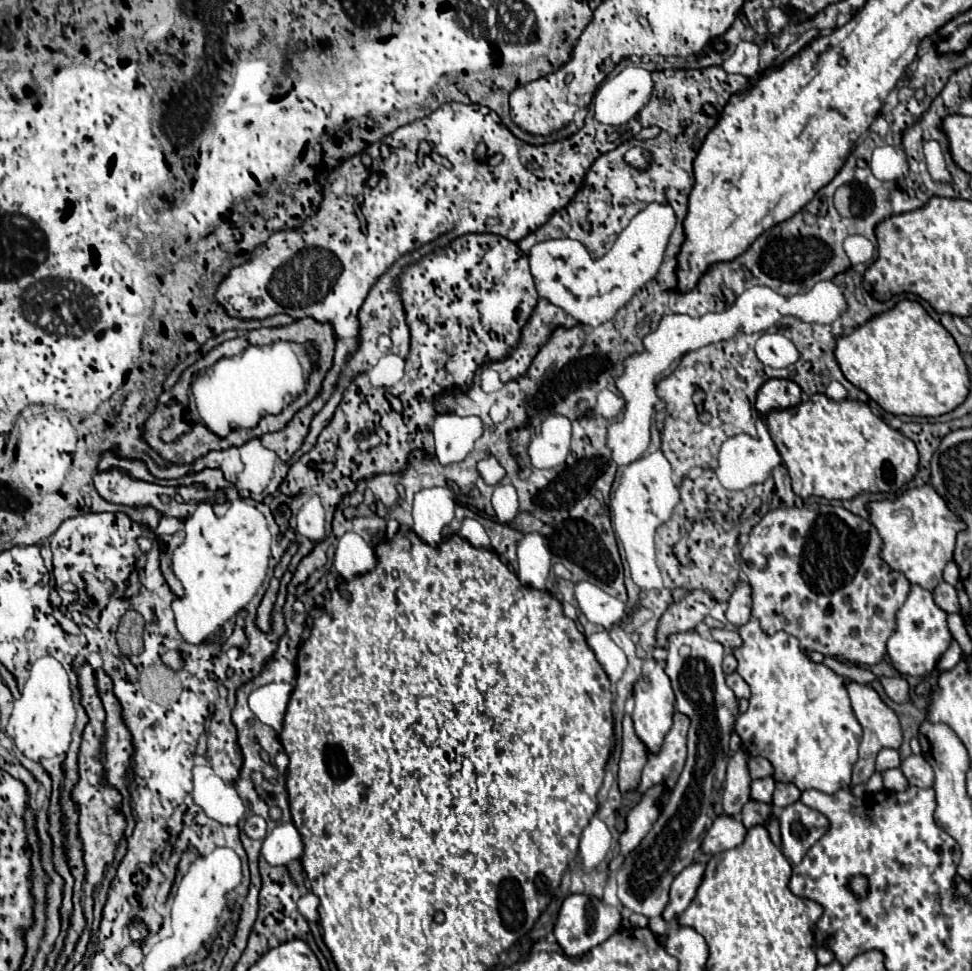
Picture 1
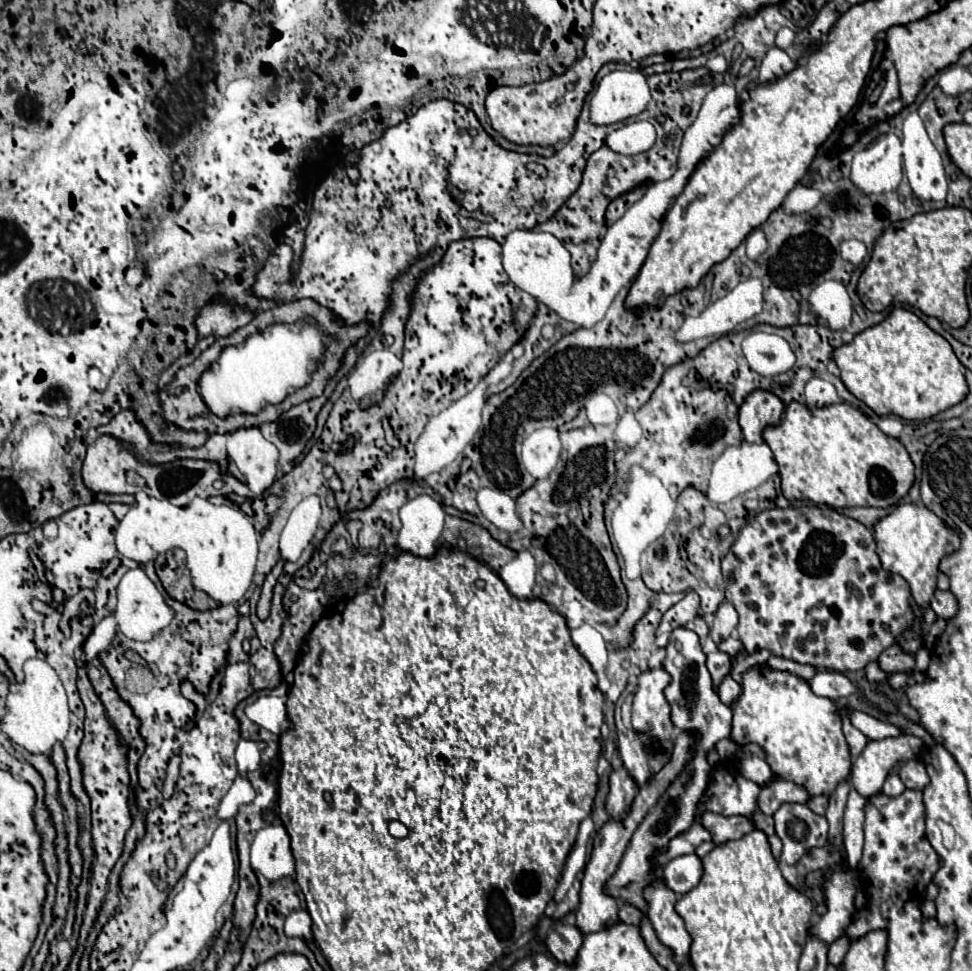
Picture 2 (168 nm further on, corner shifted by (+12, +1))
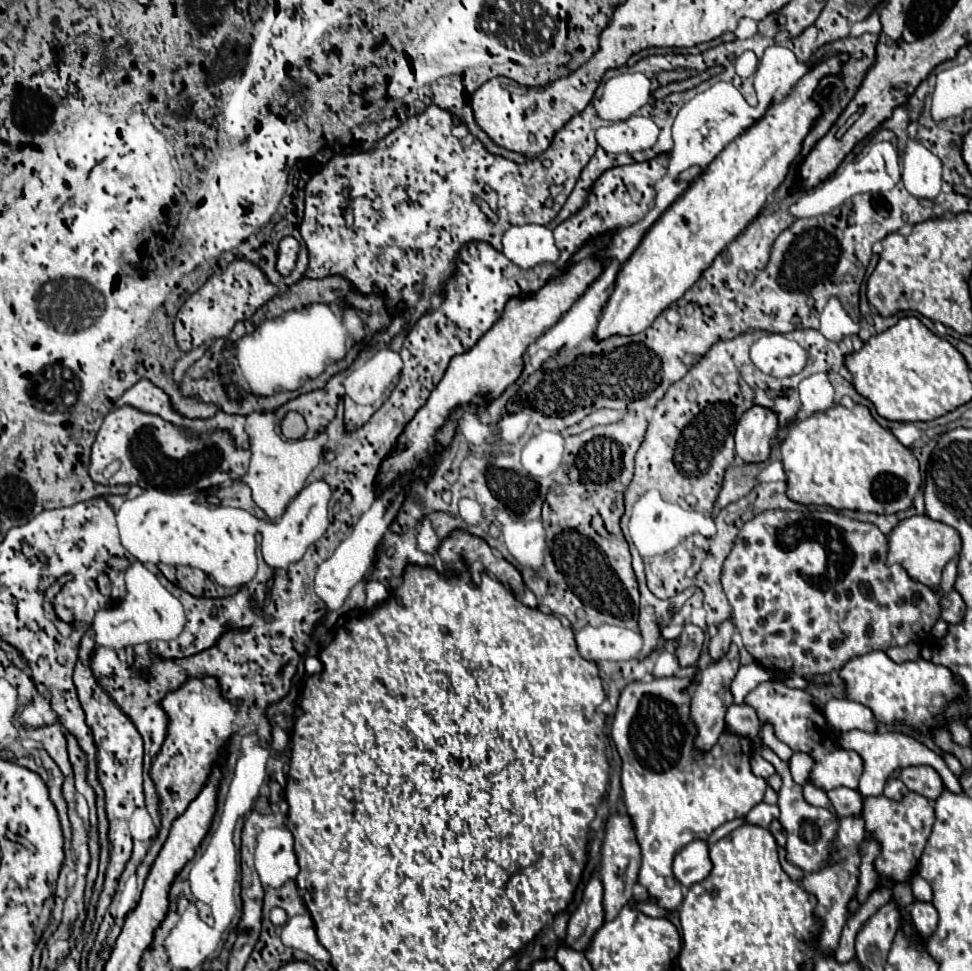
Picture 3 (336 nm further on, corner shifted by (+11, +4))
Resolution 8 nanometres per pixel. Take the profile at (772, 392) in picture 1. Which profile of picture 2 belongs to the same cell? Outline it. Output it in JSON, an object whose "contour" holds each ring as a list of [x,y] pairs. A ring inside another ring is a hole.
{"contour":[[[753,391],[739,407],[739,425],[743,439],[749,443],[763,441],[763,429],[777,425],[783,403],[769,391]]]}

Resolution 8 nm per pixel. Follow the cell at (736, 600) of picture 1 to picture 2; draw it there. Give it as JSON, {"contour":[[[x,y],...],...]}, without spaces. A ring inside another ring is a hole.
{"contour":[[[725,601],[715,613],[715,625],[711,631],[711,639],[715,643],[721,643],[723,639],[727,639],[731,635],[731,631],[735,627],[737,627],[737,611],[733,609],[733,605],[729,601]]]}

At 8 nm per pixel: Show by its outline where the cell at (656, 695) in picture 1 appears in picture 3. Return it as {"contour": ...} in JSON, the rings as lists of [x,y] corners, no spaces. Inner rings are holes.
{"contour":[[[670,676],[670,678],[652,678],[650,682],[630,682],[622,694],[620,694],[620,700],[618,700],[618,710],[616,710],[616,716],[614,716],[614,722],[612,722],[612,740],[618,748],[618,754],[622,758],[622,792],[624,792],[624,802],[626,802],[626,810],[634,822],[634,830],[636,830],[636,838],[640,842],[640,848],[642,848],[642,868],[640,868],[640,876],[638,876],[638,882],[648,890],[648,894],[656,900],[656,904],[666,910],[666,914],[674,912],[680,904],[682,904],[682,884],[674,878],[672,874],[672,858],[678,850],[682,850],[686,844],[698,840],[698,838],[708,838],[718,826],[734,820],[734,818],[742,818],[744,814],[748,814],[758,802],[762,802],[764,798],[764,790],[766,790],[766,780],[764,778],[758,778],[752,774],[750,770],[750,754],[752,754],[752,742],[750,738],[744,738],[744,736],[736,736],[736,734],[730,734],[728,730],[722,732],[718,744],[714,746],[714,750],[710,750],[710,754],[706,756],[700,756],[696,750],[694,750],[694,724],[690,722],[690,700],[692,696],[688,692],[682,692],[684,688],[688,688],[692,684],[692,678],[678,678],[678,676]]]}

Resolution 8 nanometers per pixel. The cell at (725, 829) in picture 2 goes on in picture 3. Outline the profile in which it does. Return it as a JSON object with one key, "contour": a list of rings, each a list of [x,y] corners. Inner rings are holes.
{"contour":[[[760,802],[758,806],[754,806],[746,816],[744,816],[744,822],[748,824],[754,824],[754,826],[762,826],[762,828],[768,828],[768,824],[778,818],[778,806],[770,806],[766,802]]]}

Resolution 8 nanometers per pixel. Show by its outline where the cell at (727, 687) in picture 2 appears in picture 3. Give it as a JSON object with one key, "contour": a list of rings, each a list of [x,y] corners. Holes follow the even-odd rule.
{"contour":[[[750,662],[746,666],[740,666],[736,678],[730,684],[730,692],[734,696],[734,704],[742,704],[746,694],[754,690],[758,684],[770,680],[770,672],[764,670],[758,662]]]}

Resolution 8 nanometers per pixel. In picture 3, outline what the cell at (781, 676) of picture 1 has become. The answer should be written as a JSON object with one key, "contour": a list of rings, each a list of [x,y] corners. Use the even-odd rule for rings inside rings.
{"contour":[[[770,680],[758,684],[746,698],[744,704],[752,706],[762,724],[772,724],[774,734],[780,742],[788,744],[794,752],[804,752],[814,760],[810,782],[824,792],[846,786],[856,788],[862,774],[862,758],[854,750],[838,746],[838,734],[828,724],[822,708],[814,702],[812,694],[798,688],[788,688],[782,680]]]}

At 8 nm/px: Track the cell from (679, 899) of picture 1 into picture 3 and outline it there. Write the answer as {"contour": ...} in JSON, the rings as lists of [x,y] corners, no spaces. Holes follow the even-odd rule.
{"contour":[[[698,840],[684,846],[674,858],[674,876],[682,886],[692,886],[702,882],[712,870],[712,862],[708,858],[708,842]]]}

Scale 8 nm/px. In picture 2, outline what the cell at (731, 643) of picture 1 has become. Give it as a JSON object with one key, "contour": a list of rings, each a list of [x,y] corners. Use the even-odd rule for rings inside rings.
{"contour":[[[729,637],[729,639],[721,641],[717,647],[719,647],[721,651],[729,653],[731,657],[735,657],[739,651],[743,651],[743,645],[741,645],[741,641],[739,641],[739,639],[733,639],[733,637]]]}

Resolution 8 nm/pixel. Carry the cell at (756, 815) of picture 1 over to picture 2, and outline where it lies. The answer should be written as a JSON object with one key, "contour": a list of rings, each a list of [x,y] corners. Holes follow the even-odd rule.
{"contour":[[[755,811],[755,813],[751,815],[751,819],[753,819],[755,827],[761,829],[763,833],[767,833],[767,835],[773,835],[773,833],[775,833],[775,829],[773,829],[773,817],[763,815],[761,811]]]}

